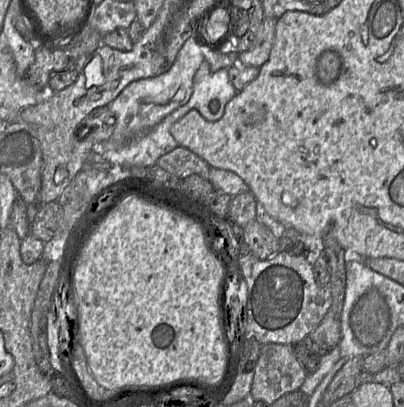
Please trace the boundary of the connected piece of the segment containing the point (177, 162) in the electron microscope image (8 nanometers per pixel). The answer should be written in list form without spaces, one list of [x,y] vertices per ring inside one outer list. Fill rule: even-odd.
[[[181,146],[162,155],[156,164],[178,178],[197,174],[204,179],[209,179],[210,175],[209,164],[189,149]]]

